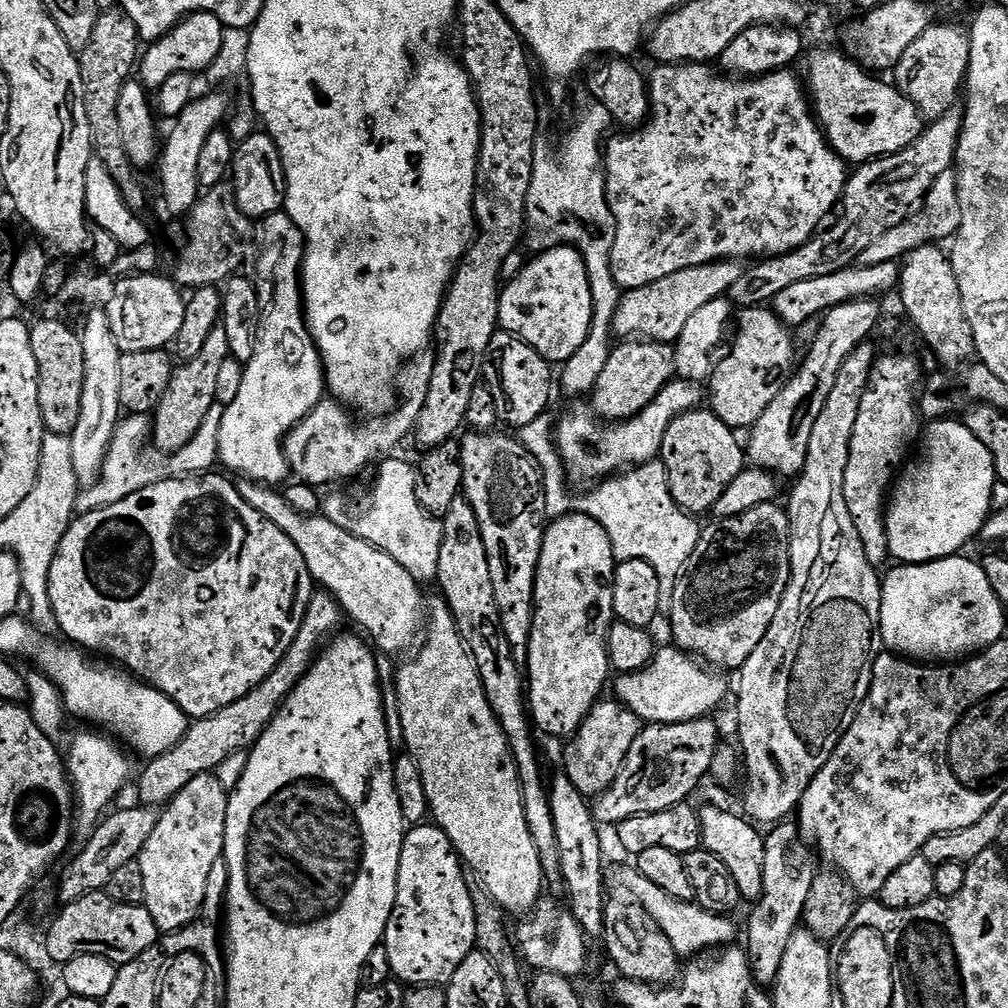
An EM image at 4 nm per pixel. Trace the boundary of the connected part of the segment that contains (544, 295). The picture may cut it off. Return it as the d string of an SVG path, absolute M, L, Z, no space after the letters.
M577 247L539 253L500 293L500 328L524 340L542 358L560 366L586 341L591 328L591 290L585 256Z

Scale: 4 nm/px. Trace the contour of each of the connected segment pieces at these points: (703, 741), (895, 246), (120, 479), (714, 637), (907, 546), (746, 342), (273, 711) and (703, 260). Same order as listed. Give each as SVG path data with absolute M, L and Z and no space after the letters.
M712 718L687 720L681 724L648 724L641 727L622 770L610 788L602 793L594 804L596 823L615 826L631 816L645 816L683 804L688 795L712 770L718 738Z
M949 171L934 182L920 205L901 220L896 228L891 228L863 250L857 260L857 267L882 265L884 262L898 262L905 259L916 249L928 244L940 244L944 239L957 235L961 226L961 207L958 206L957 182L955 175Z
M216 400L210 406L208 417L202 422L201 428L194 438L184 448L179 448L176 453L169 455L167 459L155 460L150 453L144 452L144 447L150 444L150 420L144 414L128 414L116 425L112 442L105 454L103 465L100 469L98 479L93 483L93 488L86 487L79 497L79 507L84 510L93 508L105 508L114 502L122 502L130 494L142 490L147 484L154 484L157 480L168 478L184 478L189 474L200 474L207 468L217 467L220 454L220 443L218 434L222 426L225 404Z
M756 504L745 513L717 519L709 528L705 527L701 531L698 546L694 546L694 554L690 554L683 572L680 573L680 579L674 586L670 615L672 624L676 627L674 644L680 651L720 670L739 670L744 667L750 654L758 650L758 642L766 638L766 630L770 630L774 614L778 614L778 606L792 577L788 514L777 504Z
M937 419L928 425L919 445L920 457L899 473L886 504L884 529L888 554L900 564L928 564L931 560L945 560L948 556L963 553L964 547L983 533L984 523L994 508L992 491L998 486L998 479L990 450L959 419Z
M757 306L754 308L739 309L735 317L736 341L732 344L732 349L728 352L728 357L724 361L717 363L711 371L710 385L712 384L712 404L711 411L716 413L726 426L734 430L751 429L753 424L762 418L766 411L766 406L778 398L778 394L788 385L789 379L797 367L798 359L795 348L792 345L792 332L768 306Z
M339 605L308 607L312 609L312 612L309 612L310 618L304 618L299 633L295 635L290 650L280 660L279 666L257 688L252 688L250 694L238 698L238 702L212 712L209 716L193 719L188 725L185 736L172 749L166 750L162 760L162 763L165 762L162 774L170 792L180 791L186 786L186 782L194 778L220 770L216 768L222 767L239 748L248 750L253 744L257 744L260 735L275 721L288 695L312 666L323 643L322 638L327 639L339 629L338 624L342 618Z
M711 63L655 65L647 79L650 115L646 124L639 129L623 133L624 136L611 135L605 141L603 149L605 198L616 220L612 274L614 282L621 290L650 286L650 282L658 282L658 278L666 278L670 274L678 274L678 270L714 264L718 260L739 261L740 256L756 256L752 258L783 256L786 252L801 248L811 240L820 223L830 215L832 207L839 202L845 188L848 187L849 169L845 161L840 159L840 155L832 149L827 135L822 131L810 107L810 100L801 77L799 80L792 70L781 70L755 78L729 78L719 71L712 72L712 68Z

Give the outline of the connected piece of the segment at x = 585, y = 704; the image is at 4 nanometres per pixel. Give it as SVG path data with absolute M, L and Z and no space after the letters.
M573 512L566 516L555 517L544 529L544 541L540 551L540 565L536 571L536 611L532 613L532 637L528 647L528 662L526 665L526 700L530 705L530 719L537 729L548 727L548 732L552 736L564 736L571 738L579 728L585 715L592 709L593 697L587 696L584 691L600 692L604 688L604 683L608 680L610 665L608 663L608 627L614 622L612 610L612 579L616 573L618 561L614 550L610 546L610 538L606 530L594 518L584 516L581 512Z

